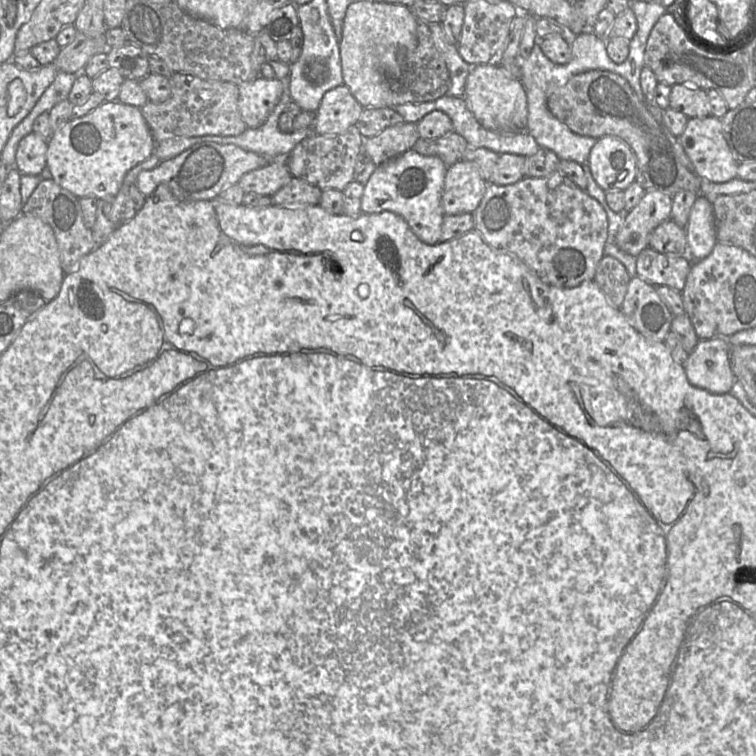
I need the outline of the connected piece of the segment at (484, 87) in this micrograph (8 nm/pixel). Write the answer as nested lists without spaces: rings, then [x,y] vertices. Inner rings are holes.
[[[496,63],[479,64],[472,67],[466,80],[465,99],[476,120],[486,130],[496,133],[515,133],[526,130],[528,103],[525,88]]]

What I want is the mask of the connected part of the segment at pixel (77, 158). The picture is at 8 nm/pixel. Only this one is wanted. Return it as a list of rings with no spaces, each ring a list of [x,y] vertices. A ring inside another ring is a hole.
[[[105,101],[91,113],[71,119],[47,139],[46,169],[41,178],[51,178],[77,198],[104,199],[115,196],[128,171],[154,154],[157,145],[140,108],[119,101]]]

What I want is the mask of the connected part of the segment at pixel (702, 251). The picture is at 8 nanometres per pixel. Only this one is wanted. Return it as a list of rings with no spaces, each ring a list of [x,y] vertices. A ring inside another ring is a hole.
[[[698,195],[684,228],[688,243],[688,256],[692,263],[706,258],[718,242],[713,203],[706,197]]]

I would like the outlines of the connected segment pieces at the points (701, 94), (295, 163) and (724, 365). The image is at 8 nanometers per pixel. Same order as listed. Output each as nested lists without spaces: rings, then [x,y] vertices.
[[[686,84],[671,86],[669,108],[683,113],[688,118],[708,117],[712,115],[712,108],[707,92]]]
[[[356,125],[336,136],[312,133],[287,156],[287,167],[292,177],[305,180],[322,191],[330,188],[342,191],[352,180],[355,180],[356,160],[364,140]]]
[[[723,337],[699,340],[683,364],[683,368],[692,385],[715,394],[730,393],[736,381],[730,361],[730,345]]]

